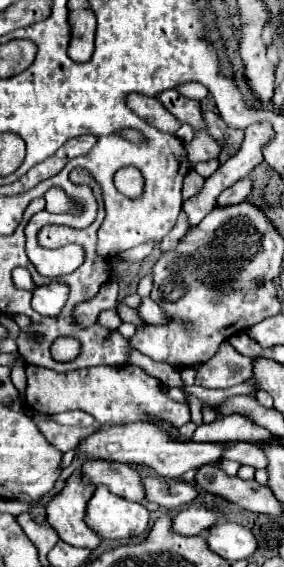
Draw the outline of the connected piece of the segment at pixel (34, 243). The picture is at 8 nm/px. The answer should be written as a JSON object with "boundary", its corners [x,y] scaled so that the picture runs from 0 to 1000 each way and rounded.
{"boundary":[[[144,372],[113,383],[92,400],[92,446],[155,489],[218,489],[254,481],[289,460],[296,443],[282,432],[232,432],[225,439],[162,439],[134,429],[134,411],[162,397],[211,397],[218,379],[176,379]]]}

